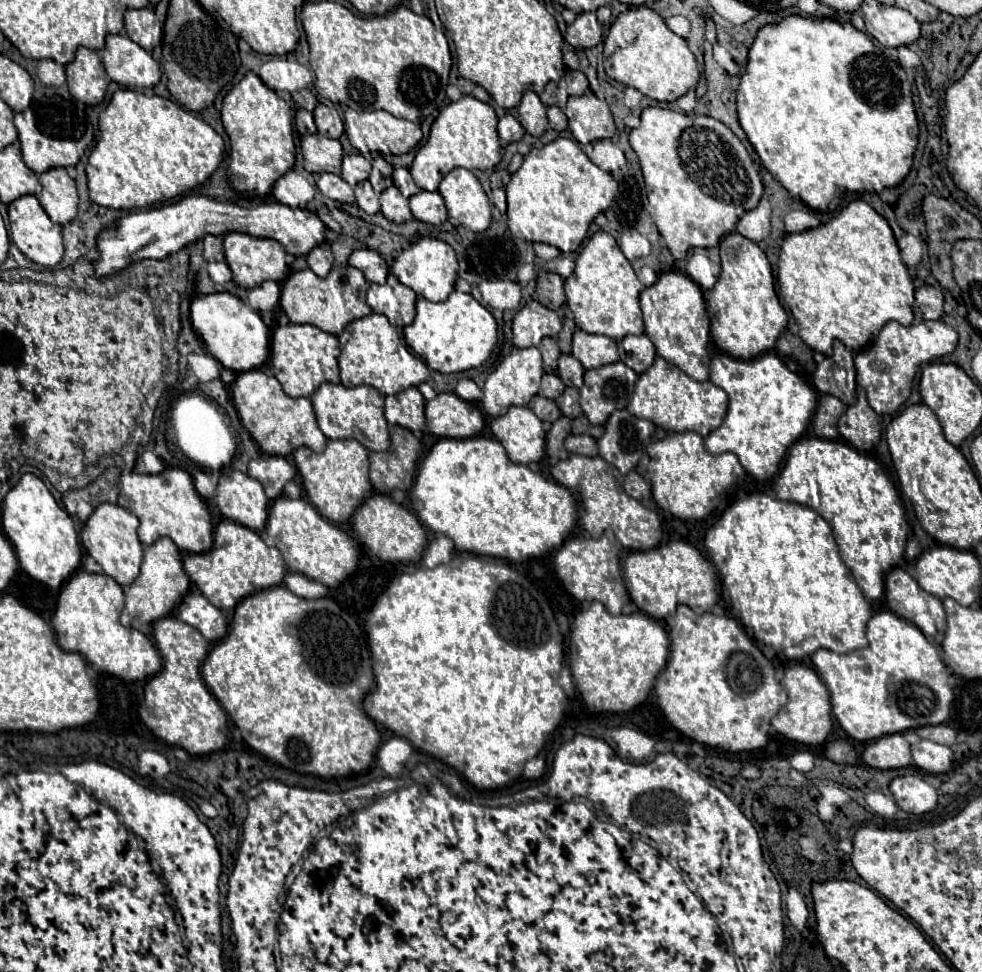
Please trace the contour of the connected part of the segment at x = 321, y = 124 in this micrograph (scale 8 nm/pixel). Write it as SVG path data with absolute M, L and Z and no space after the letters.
M321 103L315 107L313 117L321 135L331 139L339 139L343 135L343 121L335 107L327 107Z

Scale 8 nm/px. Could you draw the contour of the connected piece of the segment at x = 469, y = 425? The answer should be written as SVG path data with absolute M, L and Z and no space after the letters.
M439 393L425 405L425 419L431 433L437 437L475 437L485 421L475 403L463 401L455 393Z

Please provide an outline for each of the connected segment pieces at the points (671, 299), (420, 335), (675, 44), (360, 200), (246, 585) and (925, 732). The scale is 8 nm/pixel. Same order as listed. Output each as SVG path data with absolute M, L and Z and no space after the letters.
M667 271L667 273L661 273L657 283L647 287L639 299L641 299L643 319L645 319L645 335L655 345L657 355L677 365L691 379L707 381L709 379L707 343L709 343L710 320L699 285L695 285L695 281L691 281L691 277L687 277L681 271Z
M453 291L447 301L441 303L431 303L419 297L415 309L417 315L413 323L403 331L405 341L431 369L439 373L459 373L479 367L497 345L497 323L493 315L467 293Z
M633 7L615 19L607 37L603 51L605 73L627 85L639 89L643 95L657 101L677 101L687 91L695 89L701 71L695 55L689 51L687 41L675 35L663 21L659 13L649 7Z
M361 181L359 185L355 185L355 199L357 199L357 205L365 213L377 213L379 211L379 199L377 199L375 191L371 189L369 181Z
M227 519L217 525L213 549L209 553L185 555L183 565L191 581L219 609L233 609L249 593L281 585L285 573L283 555L279 549L267 547L253 529Z
M925 725L925 727L915 729L915 733L921 739L929 739L929 741L935 741L935 743L941 743L947 747L951 747L957 737L957 733L949 725Z

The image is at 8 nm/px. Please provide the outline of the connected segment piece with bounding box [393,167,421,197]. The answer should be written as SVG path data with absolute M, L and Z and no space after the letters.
M405 167L395 169L395 173L393 173L393 183L395 183L395 187L397 187L405 197L411 197L411 195L415 195L415 193L421 191L421 189L413 183L413 179L411 179L411 175L409 175L409 171L407 171Z

